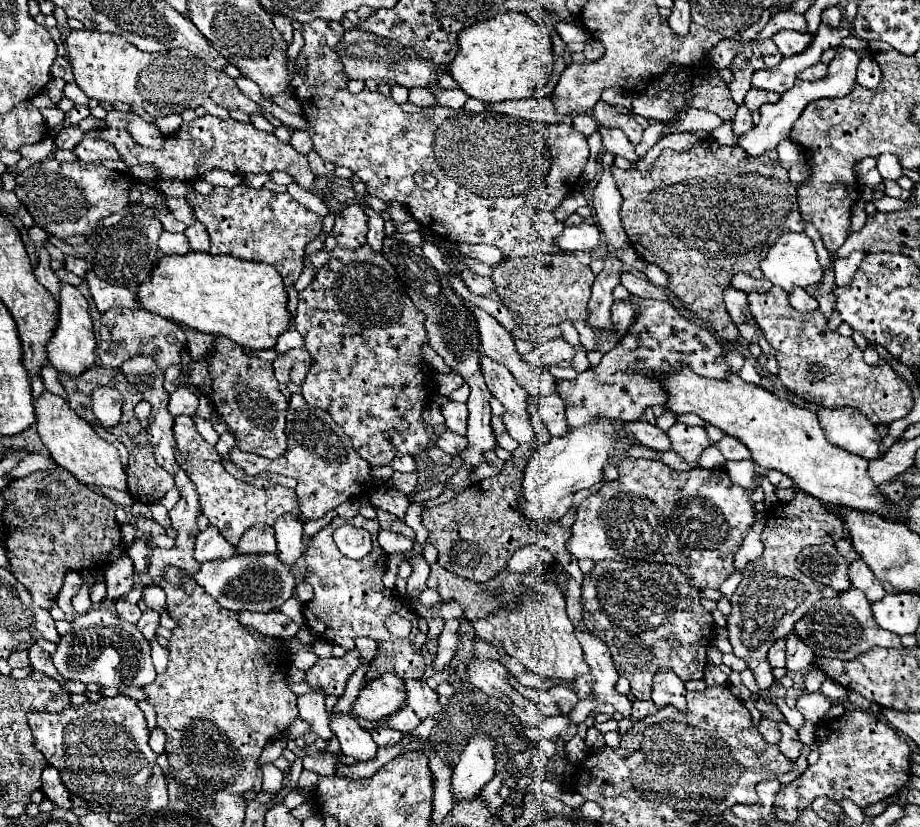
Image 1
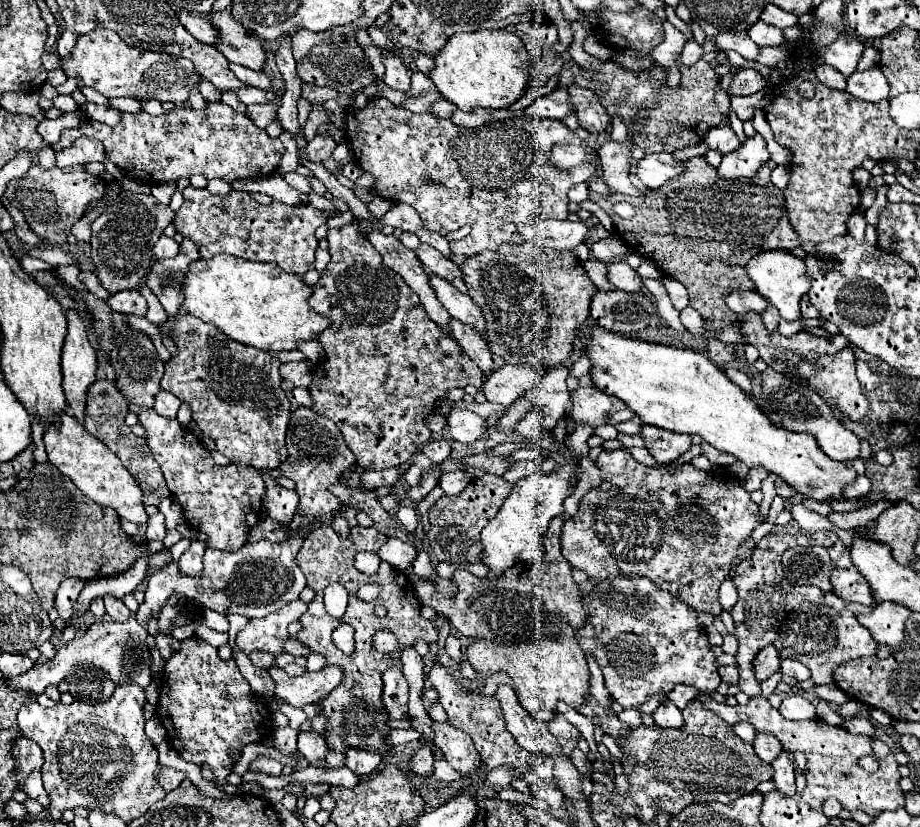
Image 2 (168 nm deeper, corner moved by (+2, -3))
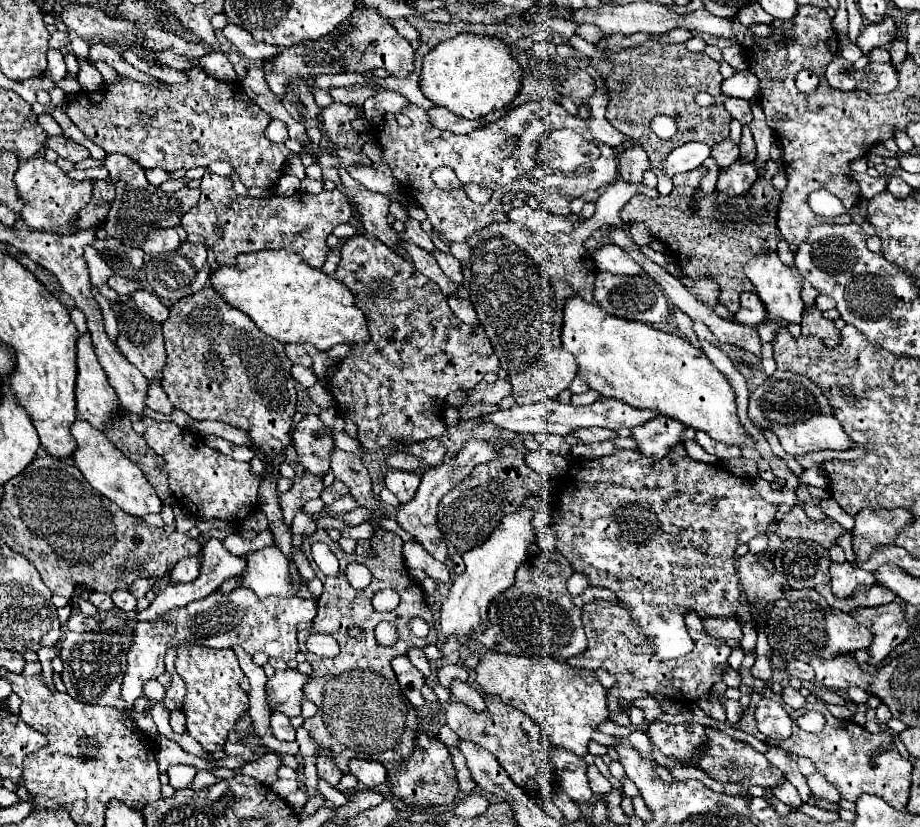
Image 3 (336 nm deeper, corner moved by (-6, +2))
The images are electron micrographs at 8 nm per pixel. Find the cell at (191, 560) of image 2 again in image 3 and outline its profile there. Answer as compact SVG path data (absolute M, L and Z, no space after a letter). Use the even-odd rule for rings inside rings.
M197 553L195 557L181 559L171 569L171 581L173 583L189 583L189 581L195 581L199 571L201 571L201 553Z

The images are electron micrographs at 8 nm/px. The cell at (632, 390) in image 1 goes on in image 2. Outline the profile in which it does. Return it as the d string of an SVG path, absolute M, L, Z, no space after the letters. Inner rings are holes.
M593 386L579 388L571 402L571 418L575 420L575 424L589 424L593 428L601 424L619 424L635 416L625 404L617 402L617 398L609 398L609 394L593 390Z

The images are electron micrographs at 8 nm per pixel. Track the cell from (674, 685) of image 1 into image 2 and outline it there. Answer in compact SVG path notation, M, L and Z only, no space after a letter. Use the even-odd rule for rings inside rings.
M665 700L653 712L653 720L655 720L655 726L661 726L661 728L681 728L683 726L681 710L675 704L671 704L669 700Z

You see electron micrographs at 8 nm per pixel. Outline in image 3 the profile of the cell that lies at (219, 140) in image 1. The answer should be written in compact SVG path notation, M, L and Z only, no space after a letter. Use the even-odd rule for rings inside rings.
M199 65L193 67L193 69L189 69L187 75L189 75L189 79L191 79L189 85L171 85L169 89L165 89L165 87L157 89L157 87L151 87L151 85L141 85L141 83L135 83L135 81L129 81L129 79L123 77L121 83L107 85L107 87L99 89L97 93L87 93L87 91L83 93L83 91L81 91L79 95L75 95L75 97L73 97L73 103L67 107L67 115L71 117L71 121L73 121L95 145L99 145L99 147L105 149L107 153L125 153L127 157L131 157L133 161L137 161L143 169L161 167L161 169L165 169L167 173L171 173L171 171L175 171L175 169L207 167L207 165L213 163L213 161L227 161L227 163L231 163L233 169L239 173L241 183L243 183L247 189L249 189L249 187L273 187L273 185L277 183L277 179L283 175L283 171L285 171L285 159L287 159L287 155L289 155L291 151L289 151L283 143L273 143L273 141L269 141L269 139L265 137L265 129L267 129L271 117L269 117L261 107L257 107L257 105L243 93L243 89L241 89L237 83L221 83L221 81L215 81L215 79L213 79L211 75L207 75ZM141 115L147 115L147 117L149 117L149 123L147 123L147 125L141 125Z

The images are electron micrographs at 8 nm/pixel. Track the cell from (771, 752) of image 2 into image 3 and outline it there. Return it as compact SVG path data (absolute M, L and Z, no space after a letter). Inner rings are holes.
M771 745L771 747L767 749L765 757L767 757L779 771L783 771L783 775L797 787L797 791L799 791L803 803L807 803L811 789L809 789L809 785L807 785L807 779L801 775L797 761L795 761L789 753L785 753L781 747L775 747L775 745Z

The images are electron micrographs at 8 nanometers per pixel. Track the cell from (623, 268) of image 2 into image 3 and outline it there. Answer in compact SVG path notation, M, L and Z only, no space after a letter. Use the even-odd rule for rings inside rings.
M603 245L595 255L595 265L599 271L607 271L613 275L629 275L629 277L639 277L643 269L617 245Z

